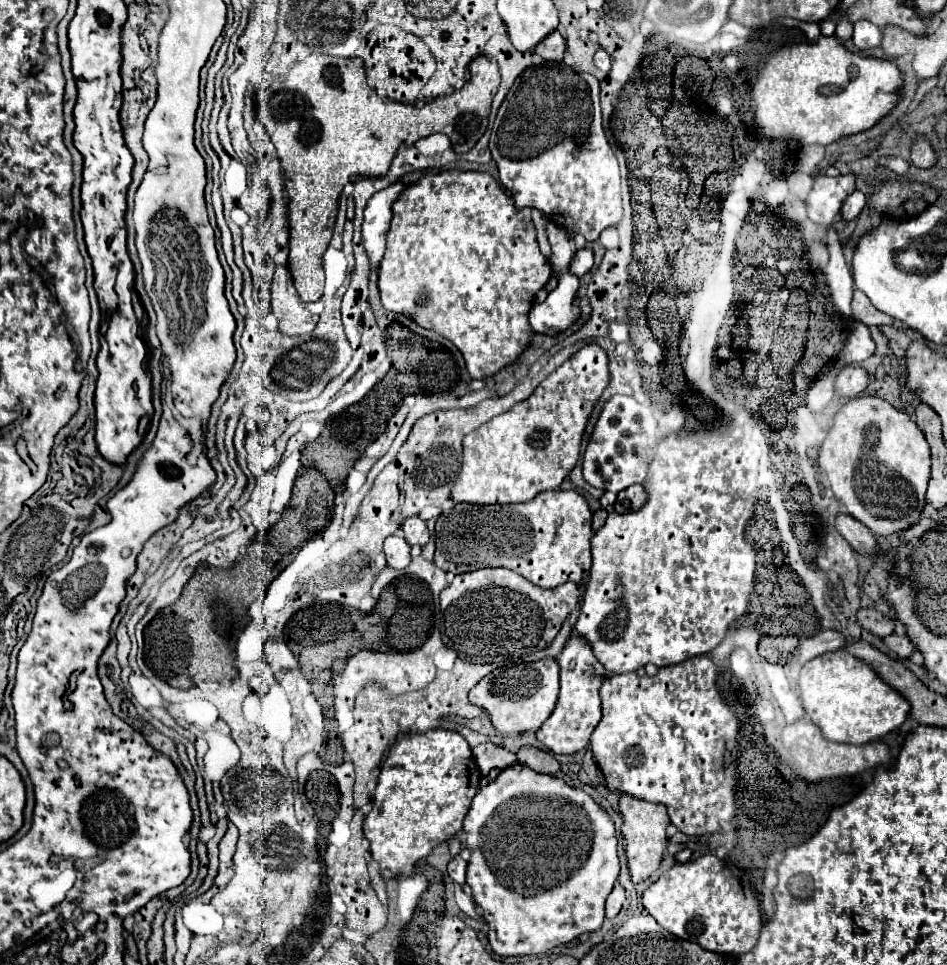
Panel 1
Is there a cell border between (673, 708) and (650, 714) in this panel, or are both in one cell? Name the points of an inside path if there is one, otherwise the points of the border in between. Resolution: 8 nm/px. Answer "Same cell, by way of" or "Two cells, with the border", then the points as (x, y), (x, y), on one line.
Same cell, by way of (662, 710)

